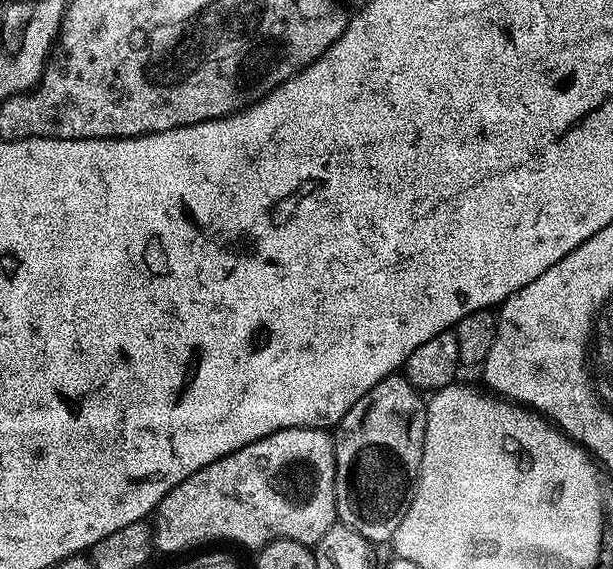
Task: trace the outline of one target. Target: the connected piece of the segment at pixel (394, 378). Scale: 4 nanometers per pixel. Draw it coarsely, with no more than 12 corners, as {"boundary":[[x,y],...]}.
{"boundary":[[404,374],[335,428],[337,518],[374,545],[407,517],[425,405]]}

